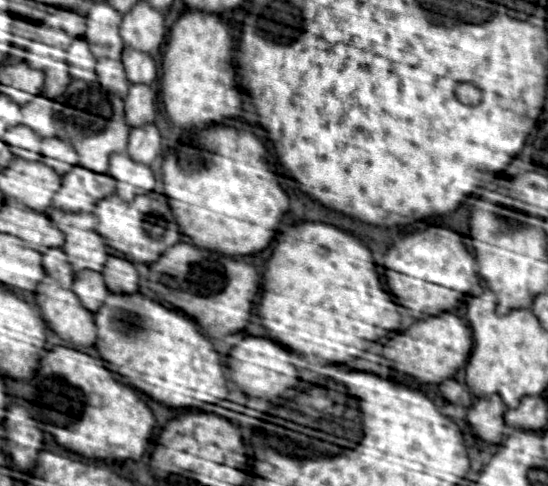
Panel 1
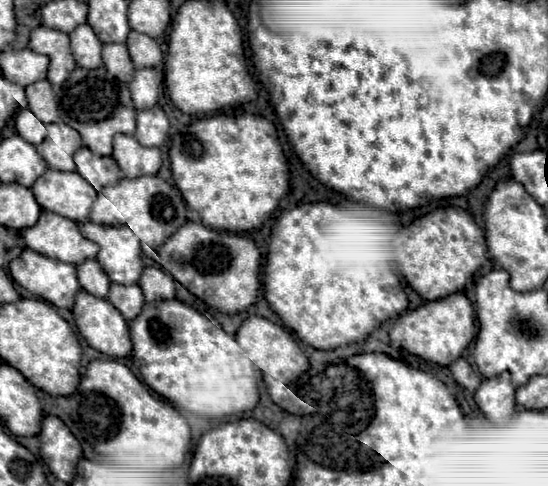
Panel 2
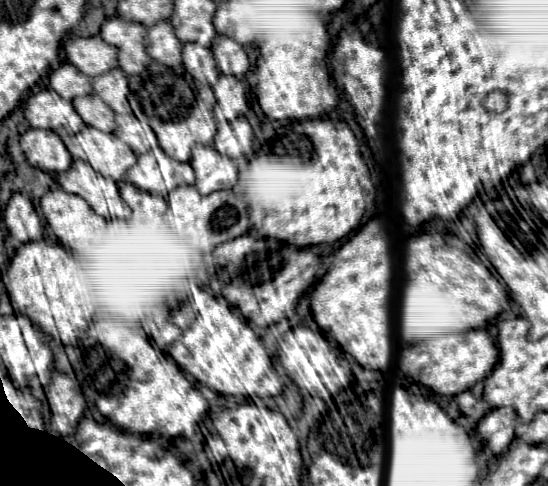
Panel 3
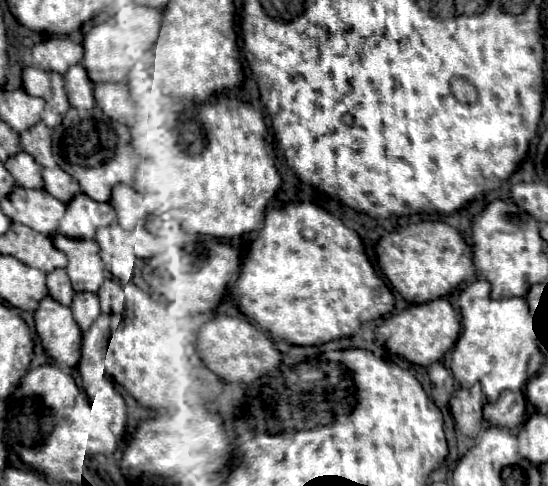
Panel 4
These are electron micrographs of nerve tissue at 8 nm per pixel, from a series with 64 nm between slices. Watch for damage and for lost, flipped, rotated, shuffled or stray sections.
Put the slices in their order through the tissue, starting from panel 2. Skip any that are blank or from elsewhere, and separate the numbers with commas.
2, 4, 1, 3

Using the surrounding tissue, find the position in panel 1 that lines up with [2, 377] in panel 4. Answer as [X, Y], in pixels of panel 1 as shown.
[19, 361]

